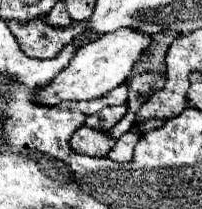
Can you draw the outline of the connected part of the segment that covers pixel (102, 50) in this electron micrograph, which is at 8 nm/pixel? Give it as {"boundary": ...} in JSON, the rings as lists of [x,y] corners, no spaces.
{"boundary":[[[119,28],[115,32],[103,34],[99,40],[79,48],[77,54],[73,56],[71,64],[57,78],[53,78],[51,84],[41,88],[41,92],[37,94],[37,100],[41,104],[59,104],[63,100],[79,102],[79,100],[99,98],[99,96],[111,92],[113,88],[117,88],[131,76],[133,66],[145,54],[145,50],[151,46],[151,42],[153,42],[151,34],[139,32],[135,28]]]}

